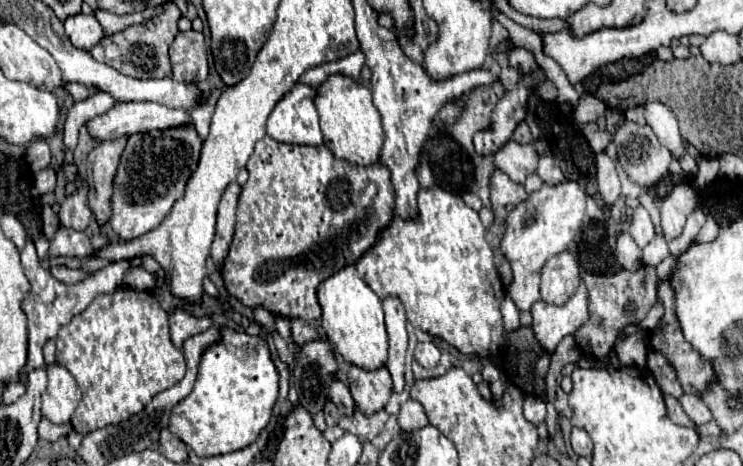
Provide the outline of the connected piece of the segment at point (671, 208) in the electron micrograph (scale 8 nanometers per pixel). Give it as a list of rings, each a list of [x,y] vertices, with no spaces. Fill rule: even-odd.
[[[677,184],[661,204],[661,228],[665,238],[677,238],[683,232],[685,220],[691,214],[697,198],[689,184]]]

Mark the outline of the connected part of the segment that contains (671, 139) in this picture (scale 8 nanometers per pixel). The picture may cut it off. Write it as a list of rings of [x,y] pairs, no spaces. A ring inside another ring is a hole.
[[[661,102],[645,104],[645,120],[653,128],[659,142],[671,152],[673,160],[679,160],[681,156],[687,154],[685,140],[681,138],[677,128],[677,118],[667,106],[663,106]]]

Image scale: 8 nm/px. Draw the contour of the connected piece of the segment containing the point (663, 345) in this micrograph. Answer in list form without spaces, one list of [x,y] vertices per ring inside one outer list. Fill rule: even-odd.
[[[659,282],[659,286],[657,286],[657,300],[663,304],[665,314],[659,320],[657,328],[649,336],[651,338],[649,340],[649,348],[653,348],[655,352],[661,352],[663,356],[667,356],[669,364],[675,368],[677,380],[679,380],[679,384],[681,384],[681,388],[683,388],[685,394],[701,394],[701,392],[707,390],[707,382],[715,382],[717,380],[717,376],[713,372],[713,366],[699,352],[695,352],[691,348],[691,344],[685,342],[685,338],[681,334],[681,328],[679,328],[679,322],[677,322],[677,318],[673,314],[673,308],[675,308],[675,292],[669,286],[669,282]]]

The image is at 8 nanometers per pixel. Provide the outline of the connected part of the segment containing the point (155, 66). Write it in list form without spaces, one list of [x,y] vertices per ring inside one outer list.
[[[165,2],[163,8],[167,8],[167,10],[163,10],[161,14],[157,14],[157,16],[153,16],[153,18],[141,22],[141,24],[127,28],[125,32],[103,38],[91,50],[91,56],[95,56],[95,60],[99,60],[99,62],[111,64],[115,70],[123,72],[125,76],[133,76],[133,78],[141,78],[141,80],[171,76],[169,46],[171,46],[175,34],[179,32],[177,20],[181,18],[181,12],[179,12],[177,4],[173,4],[173,2]]]

